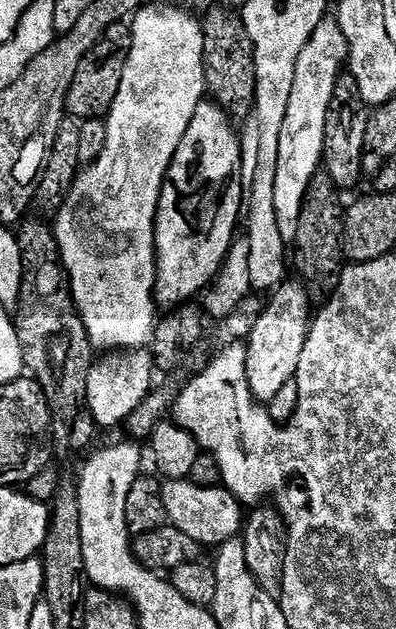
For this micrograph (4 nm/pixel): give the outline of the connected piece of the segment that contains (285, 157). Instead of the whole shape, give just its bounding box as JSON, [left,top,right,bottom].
[274,17,348,241]

